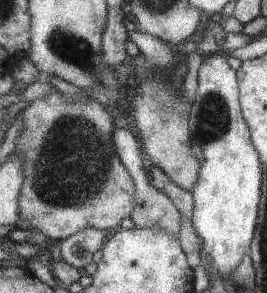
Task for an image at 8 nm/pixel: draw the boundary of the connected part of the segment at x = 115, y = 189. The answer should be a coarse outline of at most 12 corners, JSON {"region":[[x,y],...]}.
{"region":[[103,103],[24,110],[26,227],[65,241],[133,218]]}

